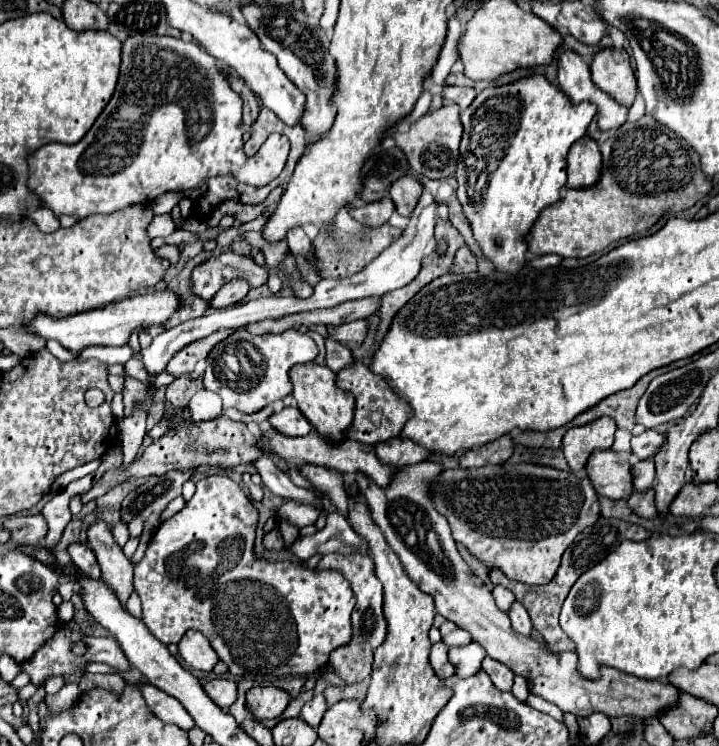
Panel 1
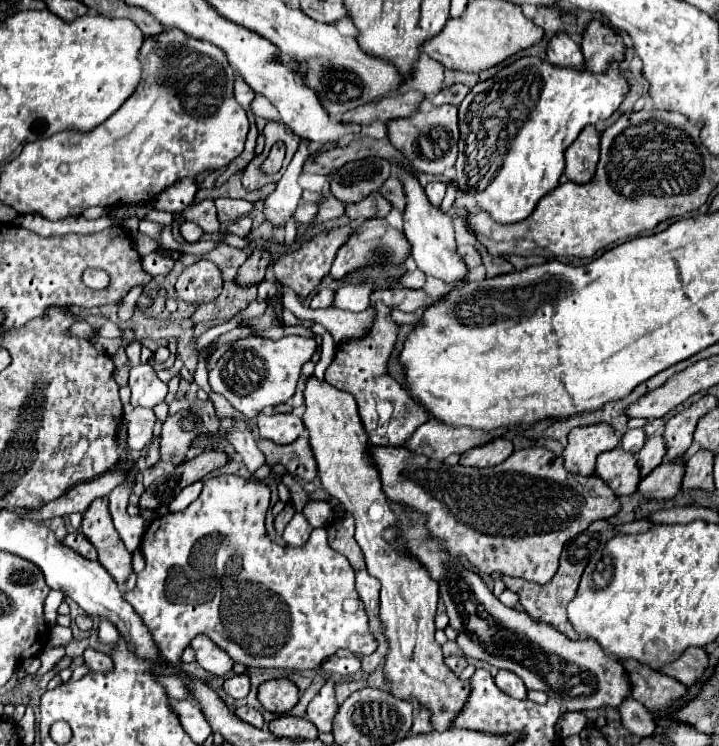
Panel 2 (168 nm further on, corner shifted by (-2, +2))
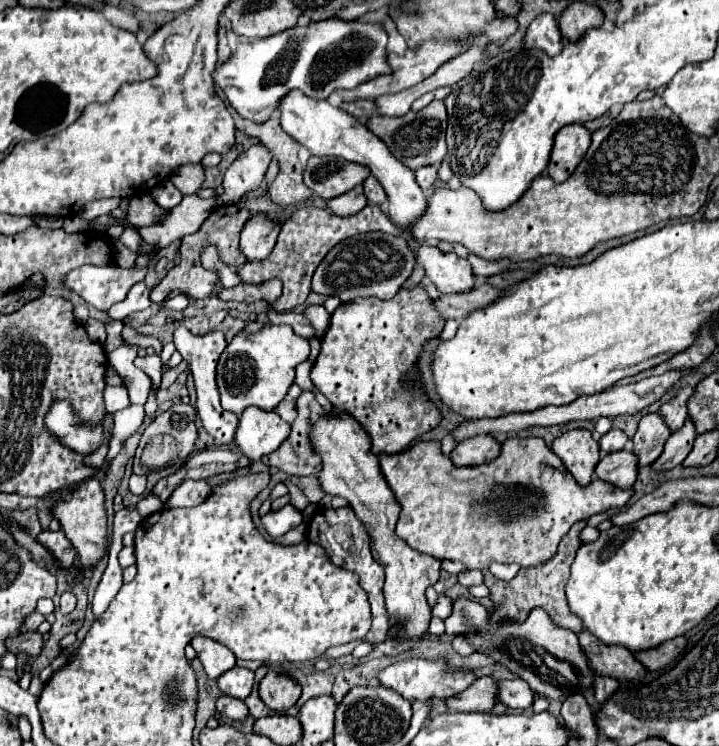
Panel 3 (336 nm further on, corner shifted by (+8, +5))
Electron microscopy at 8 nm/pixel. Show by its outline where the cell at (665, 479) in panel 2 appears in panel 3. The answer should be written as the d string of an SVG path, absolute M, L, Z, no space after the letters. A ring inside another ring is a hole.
M687 418L685 424L683 424L677 432L673 432L673 434L669 436L669 440L667 440L667 444L665 444L665 450L663 450L663 454L653 462L653 468L655 468L655 470L671 470L671 468L679 466L679 464L687 458L687 454L691 452L695 436L697 436L695 424L693 424L693 420Z

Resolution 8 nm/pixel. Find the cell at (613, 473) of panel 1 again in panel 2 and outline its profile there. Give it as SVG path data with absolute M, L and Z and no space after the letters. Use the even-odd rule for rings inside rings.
M613 449L597 457L595 475L603 479L617 497L633 495L639 485L639 469L635 457L623 449Z

